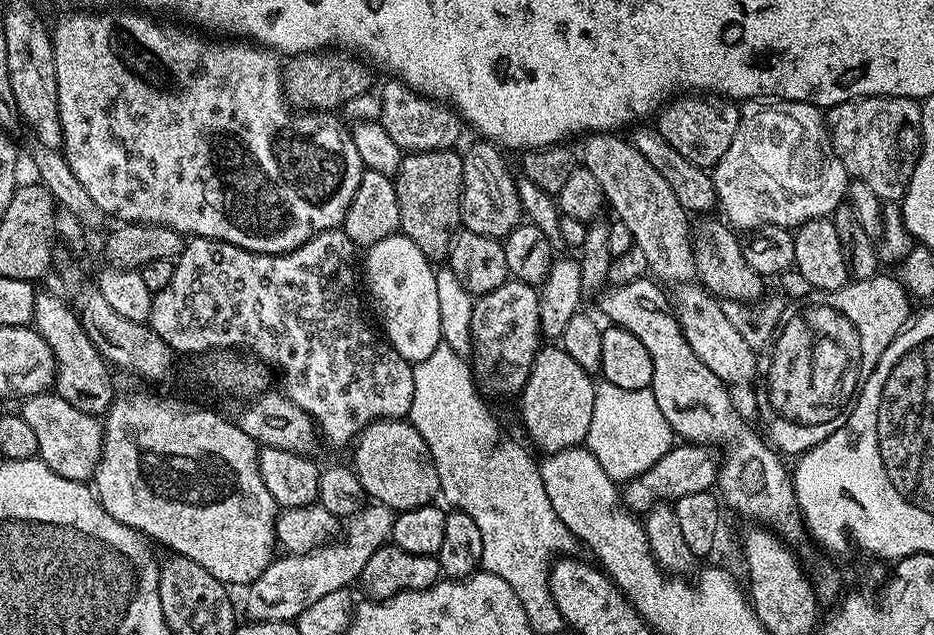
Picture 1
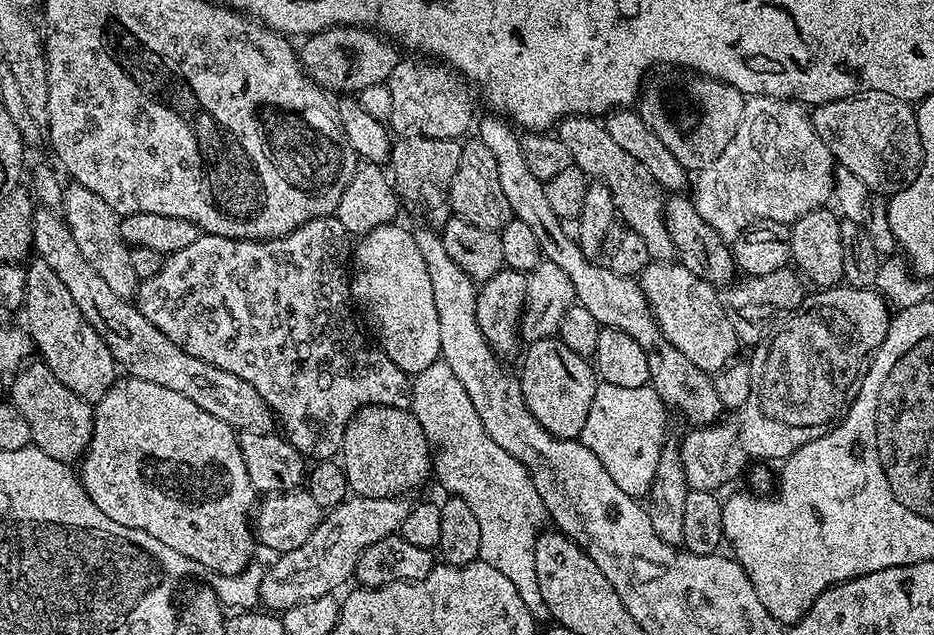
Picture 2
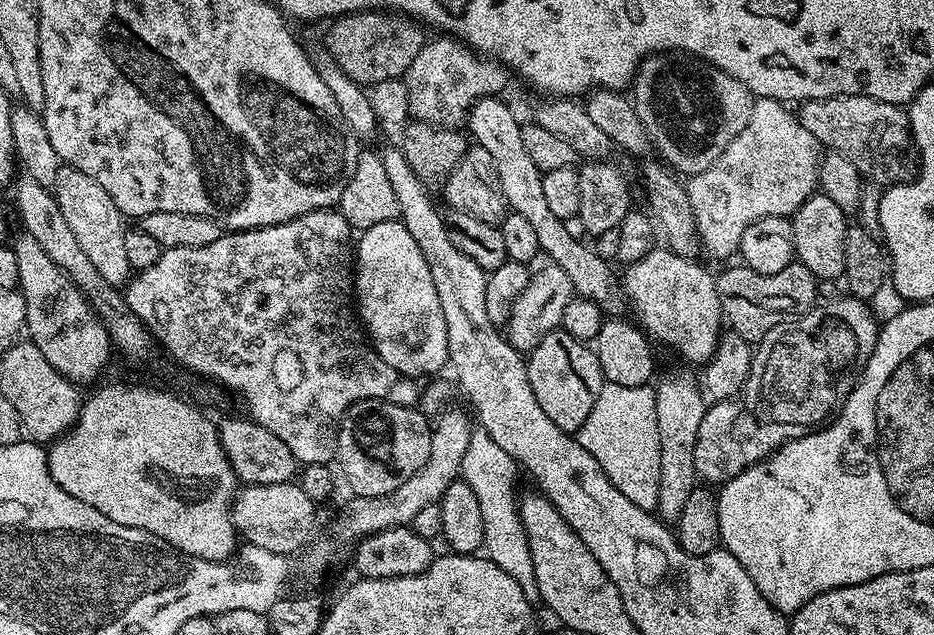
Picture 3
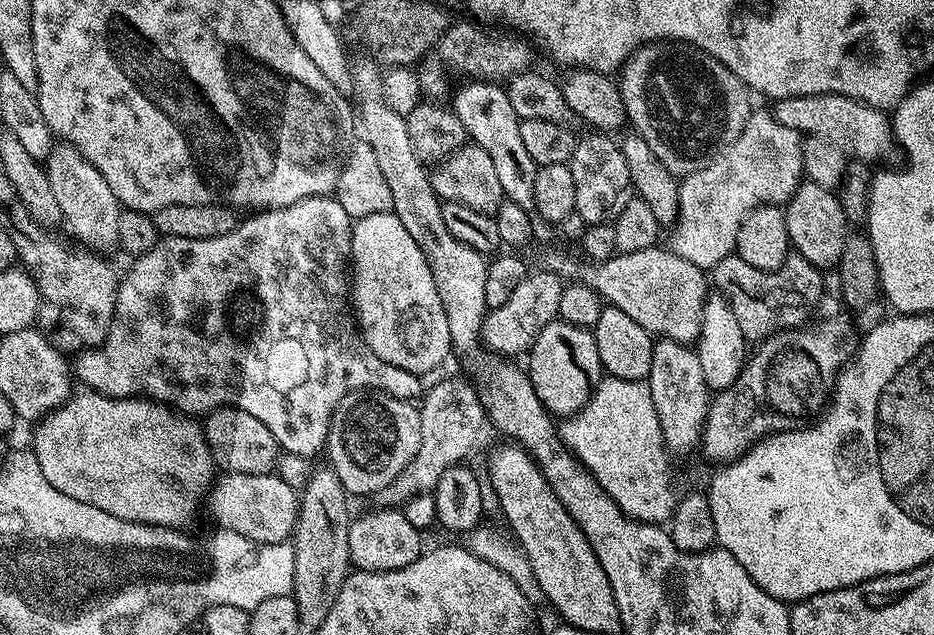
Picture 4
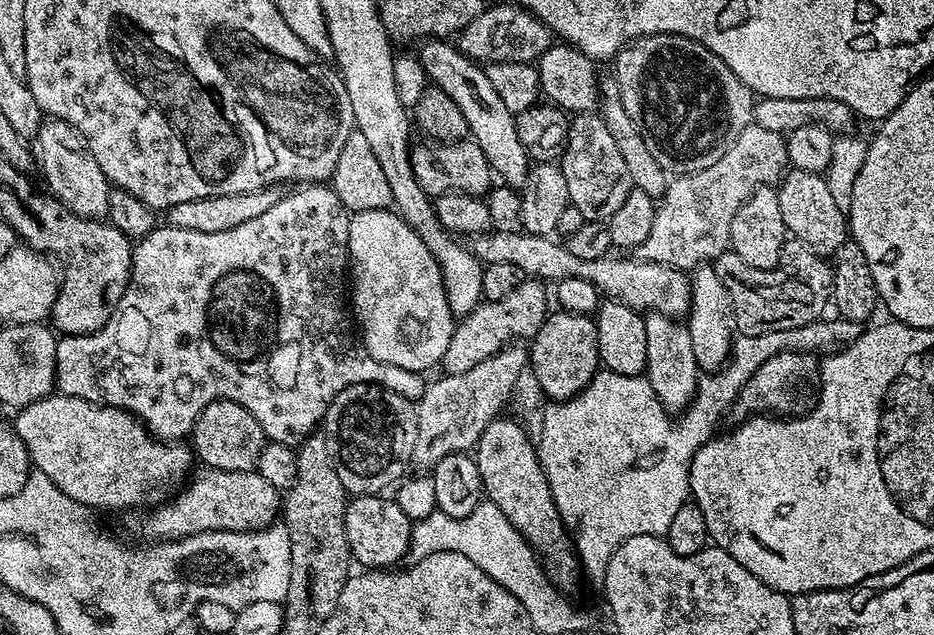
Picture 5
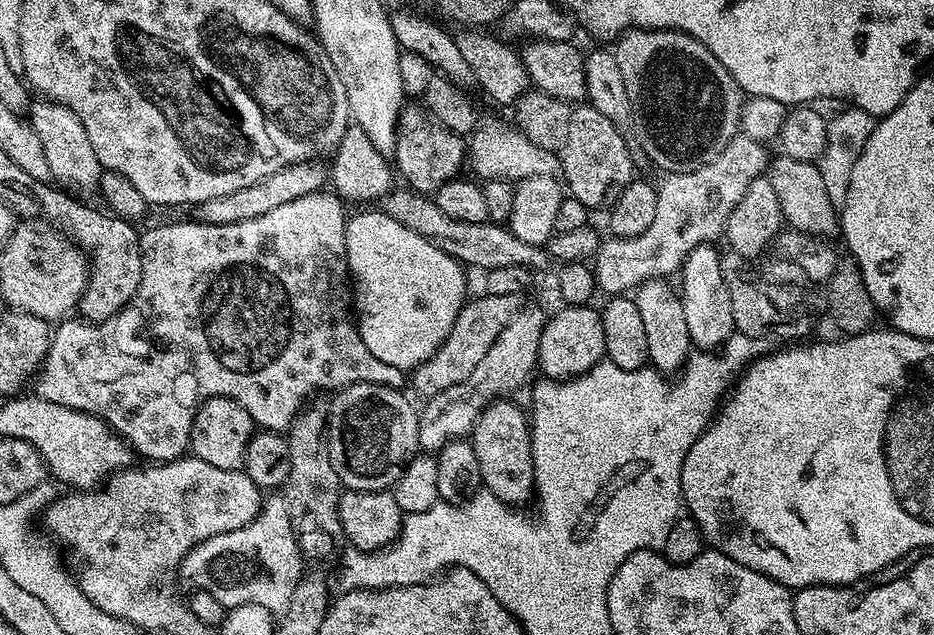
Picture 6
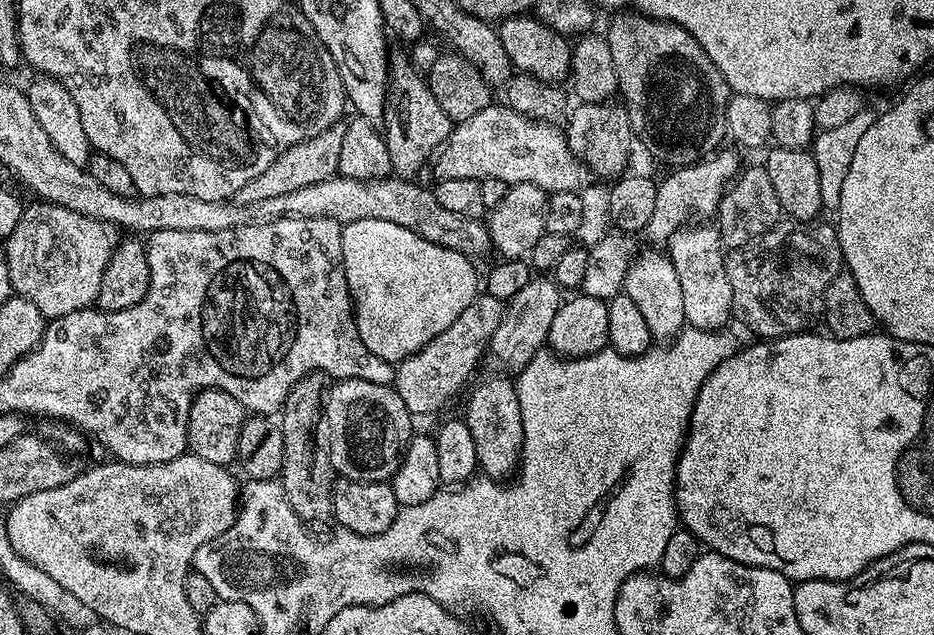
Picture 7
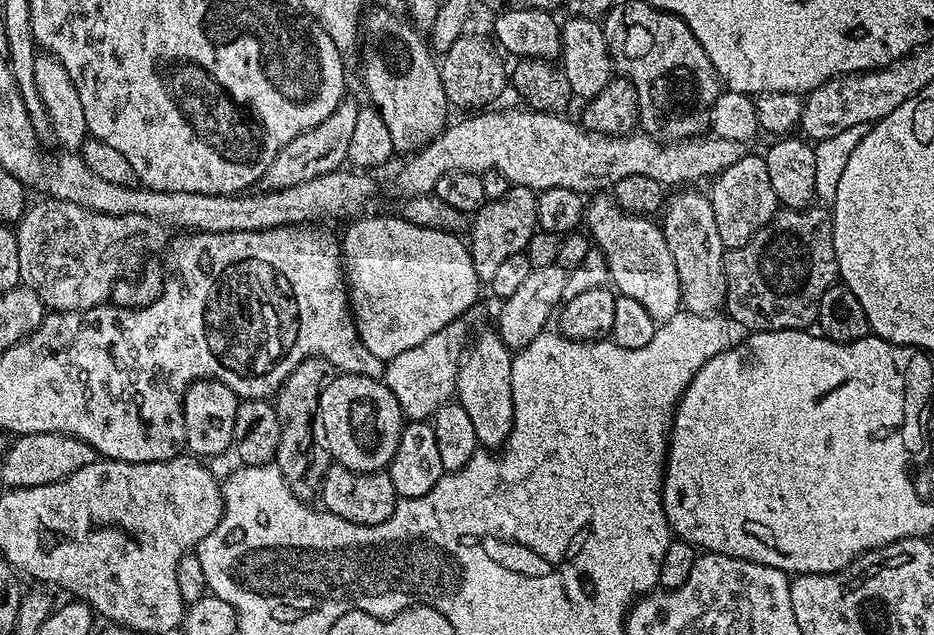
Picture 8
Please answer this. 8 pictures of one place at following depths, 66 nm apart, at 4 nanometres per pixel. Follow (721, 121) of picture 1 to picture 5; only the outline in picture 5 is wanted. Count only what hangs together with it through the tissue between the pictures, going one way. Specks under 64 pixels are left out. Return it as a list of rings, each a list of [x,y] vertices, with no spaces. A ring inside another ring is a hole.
[[[665,32],[653,36],[637,36],[631,44],[621,48],[614,58],[615,64],[614,78],[622,94],[622,106],[626,106],[626,114],[630,114],[630,118],[634,118],[640,127],[650,154],[654,154],[658,166],[665,174],[685,176],[706,170],[706,166],[714,166],[714,162],[718,162],[726,150],[730,150],[738,134],[742,134],[742,130],[753,123],[753,92],[705,44]]]

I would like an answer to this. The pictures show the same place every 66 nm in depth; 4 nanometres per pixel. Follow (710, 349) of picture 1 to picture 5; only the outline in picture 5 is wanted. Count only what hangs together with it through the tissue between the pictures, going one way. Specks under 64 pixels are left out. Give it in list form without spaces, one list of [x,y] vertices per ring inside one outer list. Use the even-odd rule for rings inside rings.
[[[491,231],[473,237],[470,249],[481,263],[506,262],[507,265],[518,266],[523,275],[542,282],[555,282],[566,278],[585,279],[609,299],[622,301],[624,305],[639,312],[662,314],[673,318],[687,315],[692,304],[692,284],[691,277],[683,269],[650,263],[639,258],[579,258],[570,252],[567,245],[558,243],[560,242],[551,237],[530,235],[524,231],[514,234]]]

